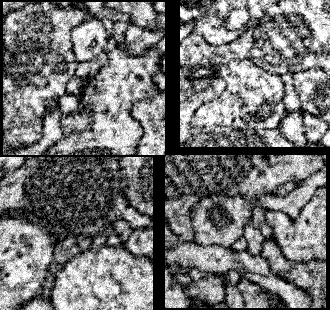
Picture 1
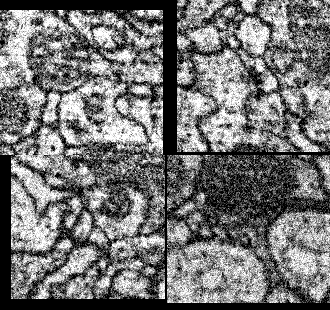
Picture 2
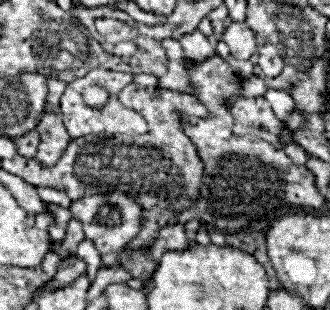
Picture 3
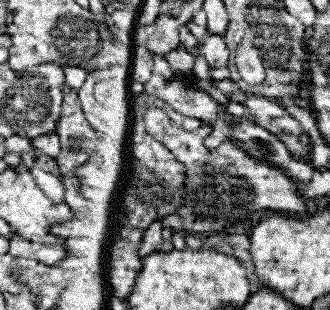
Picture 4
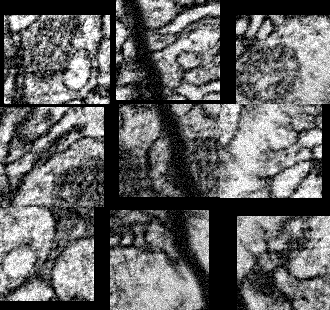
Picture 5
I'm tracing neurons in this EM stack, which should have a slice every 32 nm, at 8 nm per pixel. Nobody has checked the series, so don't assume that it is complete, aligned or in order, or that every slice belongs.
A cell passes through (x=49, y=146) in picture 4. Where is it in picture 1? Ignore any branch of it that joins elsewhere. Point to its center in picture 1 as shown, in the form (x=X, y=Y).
(x=317, y=128)

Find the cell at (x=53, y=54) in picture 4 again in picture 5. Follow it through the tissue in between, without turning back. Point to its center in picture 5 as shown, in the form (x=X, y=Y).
(x=299, y=61)

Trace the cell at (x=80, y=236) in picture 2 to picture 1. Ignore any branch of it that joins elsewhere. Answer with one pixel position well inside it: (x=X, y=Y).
(x=256, y=241)

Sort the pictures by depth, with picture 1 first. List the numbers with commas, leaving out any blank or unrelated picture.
1, 2, 3, 5, 4

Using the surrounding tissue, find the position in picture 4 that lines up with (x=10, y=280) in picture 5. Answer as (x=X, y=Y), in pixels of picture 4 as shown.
(x=291, y=294)

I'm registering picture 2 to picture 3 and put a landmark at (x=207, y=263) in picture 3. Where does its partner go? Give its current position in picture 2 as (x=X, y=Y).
(x=209, y=255)

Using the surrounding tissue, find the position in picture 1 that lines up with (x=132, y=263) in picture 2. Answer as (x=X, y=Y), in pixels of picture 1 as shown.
(x=204, y=273)

